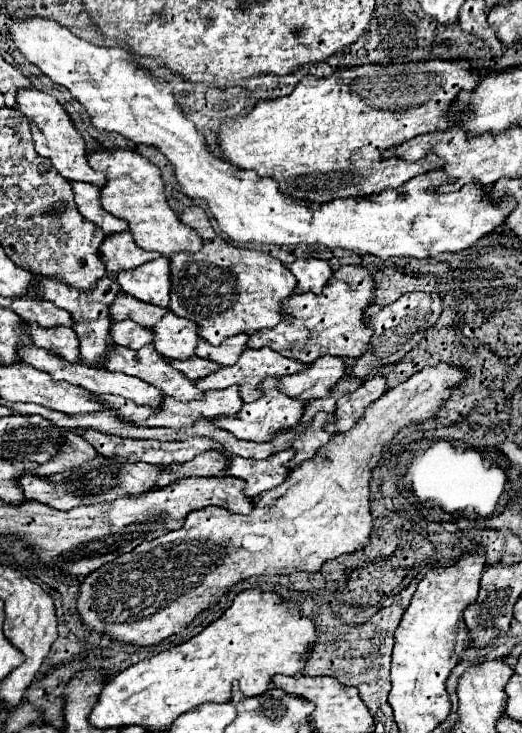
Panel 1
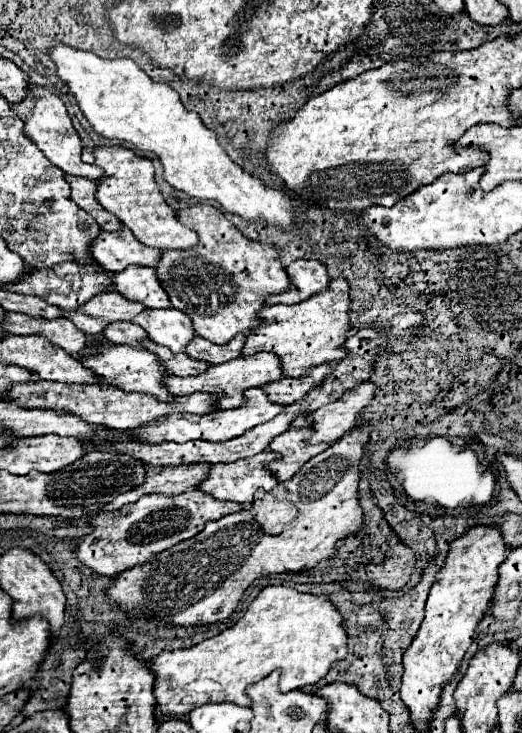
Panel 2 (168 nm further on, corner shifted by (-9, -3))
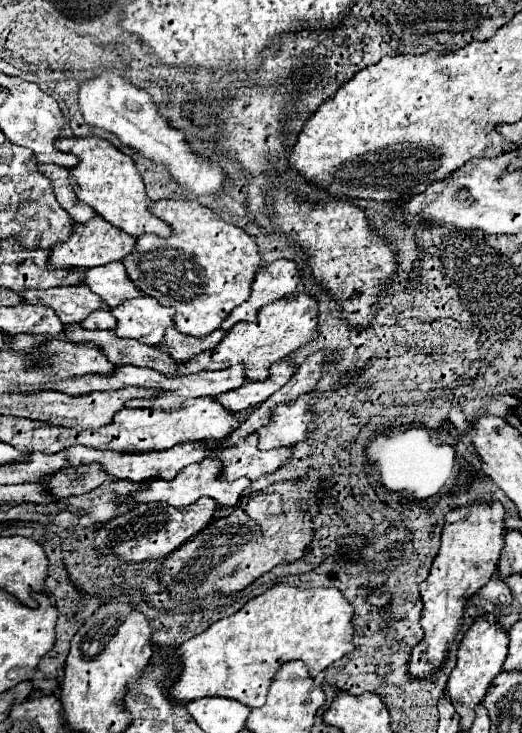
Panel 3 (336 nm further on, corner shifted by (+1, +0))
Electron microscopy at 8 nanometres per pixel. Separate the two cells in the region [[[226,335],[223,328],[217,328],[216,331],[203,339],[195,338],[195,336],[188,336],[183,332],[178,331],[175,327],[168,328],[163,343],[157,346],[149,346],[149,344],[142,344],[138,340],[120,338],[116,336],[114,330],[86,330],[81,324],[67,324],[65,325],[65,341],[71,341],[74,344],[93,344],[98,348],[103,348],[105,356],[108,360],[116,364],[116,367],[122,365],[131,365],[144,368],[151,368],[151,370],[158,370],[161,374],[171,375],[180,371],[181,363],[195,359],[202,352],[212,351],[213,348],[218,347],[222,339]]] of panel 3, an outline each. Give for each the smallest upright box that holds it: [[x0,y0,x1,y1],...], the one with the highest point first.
[[65,324,181,375],[157,327,226,363]]

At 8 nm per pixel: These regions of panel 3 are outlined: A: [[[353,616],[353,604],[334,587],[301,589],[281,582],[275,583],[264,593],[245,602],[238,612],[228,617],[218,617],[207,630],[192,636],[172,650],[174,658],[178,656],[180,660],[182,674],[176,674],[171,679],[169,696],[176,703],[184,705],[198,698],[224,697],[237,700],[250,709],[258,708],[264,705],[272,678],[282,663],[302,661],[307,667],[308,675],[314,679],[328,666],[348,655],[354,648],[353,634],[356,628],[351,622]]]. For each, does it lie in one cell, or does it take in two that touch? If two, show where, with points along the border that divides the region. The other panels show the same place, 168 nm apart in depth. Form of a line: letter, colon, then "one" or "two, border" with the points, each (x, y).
A: one

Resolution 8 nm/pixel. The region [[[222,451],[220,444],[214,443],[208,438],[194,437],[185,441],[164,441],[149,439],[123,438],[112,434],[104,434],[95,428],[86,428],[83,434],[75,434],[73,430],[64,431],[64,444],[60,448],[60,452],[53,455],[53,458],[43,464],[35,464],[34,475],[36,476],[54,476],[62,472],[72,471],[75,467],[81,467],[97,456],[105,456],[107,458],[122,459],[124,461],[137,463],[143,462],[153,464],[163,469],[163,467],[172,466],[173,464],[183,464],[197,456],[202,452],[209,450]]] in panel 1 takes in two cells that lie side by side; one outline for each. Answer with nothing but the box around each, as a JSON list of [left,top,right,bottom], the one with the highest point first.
[[81,428,222,469],[34,430,100,476]]

